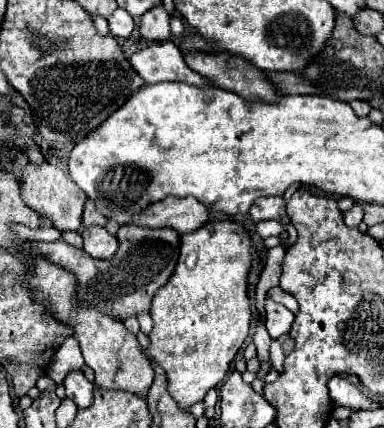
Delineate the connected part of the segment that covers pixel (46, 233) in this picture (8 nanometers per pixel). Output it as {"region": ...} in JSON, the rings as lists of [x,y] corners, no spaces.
{"region":[[[19,226],[17,232],[27,236],[27,238],[37,238],[37,240],[43,240],[43,242],[57,242],[61,238],[61,232],[55,230],[53,226],[43,226],[43,230],[41,228],[39,230],[29,230],[25,226]]]}

